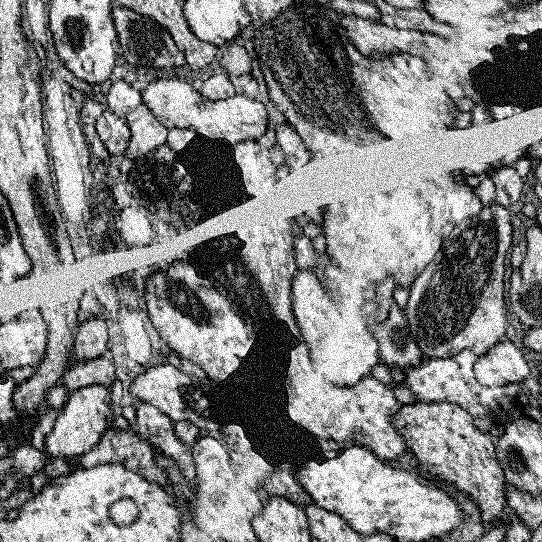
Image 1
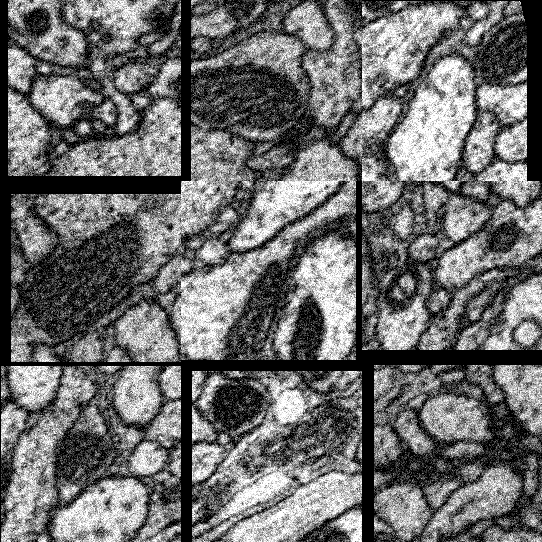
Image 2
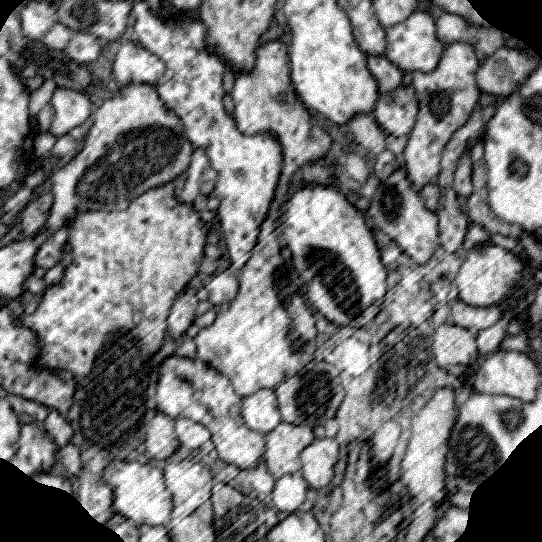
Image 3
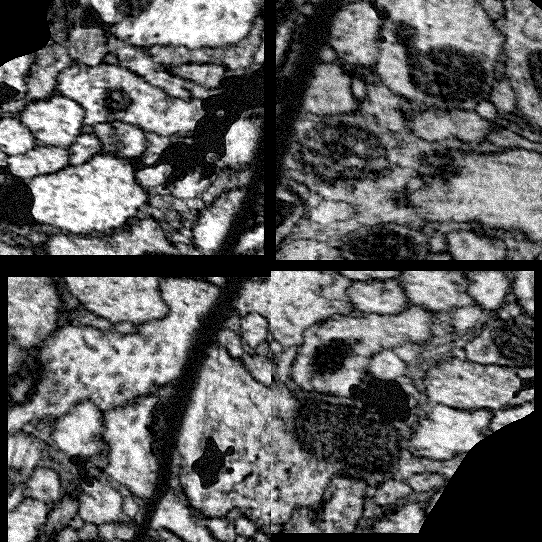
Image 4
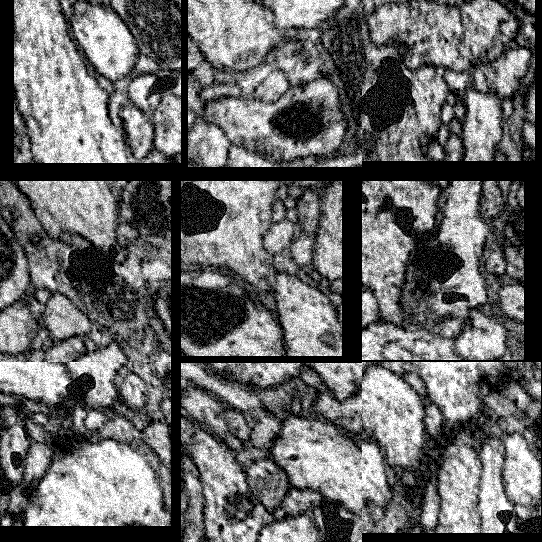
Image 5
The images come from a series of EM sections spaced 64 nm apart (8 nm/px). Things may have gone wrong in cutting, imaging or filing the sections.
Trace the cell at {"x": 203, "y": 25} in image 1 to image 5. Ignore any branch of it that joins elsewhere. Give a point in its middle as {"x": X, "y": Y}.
{"x": 302, "y": 0}

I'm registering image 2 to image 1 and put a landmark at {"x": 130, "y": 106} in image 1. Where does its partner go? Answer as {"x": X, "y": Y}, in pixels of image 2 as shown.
{"x": 154, "y": 447}

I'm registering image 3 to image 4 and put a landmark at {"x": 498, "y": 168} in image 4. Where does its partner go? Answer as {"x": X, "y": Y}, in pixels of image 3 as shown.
{"x": 387, "y": 478}

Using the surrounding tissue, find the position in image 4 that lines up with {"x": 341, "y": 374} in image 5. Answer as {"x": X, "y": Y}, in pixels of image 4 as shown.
{"x": 179, "y": 290}

